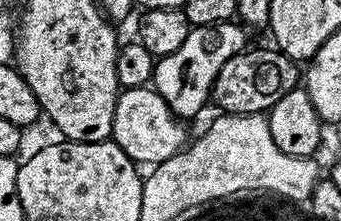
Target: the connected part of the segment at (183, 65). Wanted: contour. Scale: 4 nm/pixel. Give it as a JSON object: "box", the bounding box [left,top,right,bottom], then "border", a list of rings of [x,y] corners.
{"box":[152,20,247,120],"border":[[[230,20],[220,22],[214,26],[194,26],[190,29],[187,40],[175,48],[166,58],[156,59],[153,67],[152,89],[157,91],[159,96],[171,108],[171,112],[182,120],[193,118],[201,109],[205,102],[210,101],[213,92],[213,81],[223,68],[223,64],[231,56],[242,53],[246,49],[245,43],[247,31],[244,26],[236,21]]]}

